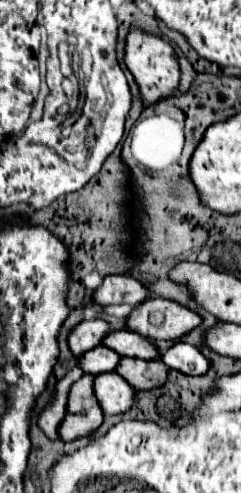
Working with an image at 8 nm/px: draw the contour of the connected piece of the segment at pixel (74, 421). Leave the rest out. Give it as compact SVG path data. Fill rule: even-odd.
M82 375L70 389L68 411L60 425L60 439L74 441L94 433L104 421L104 413L94 395L94 375Z

